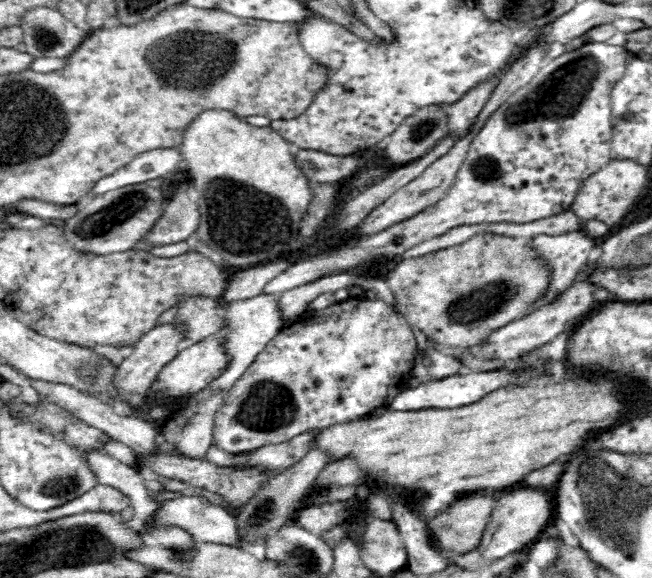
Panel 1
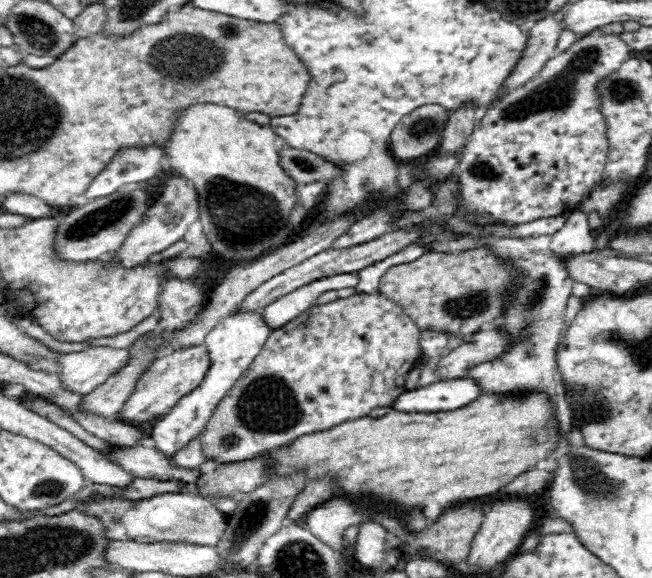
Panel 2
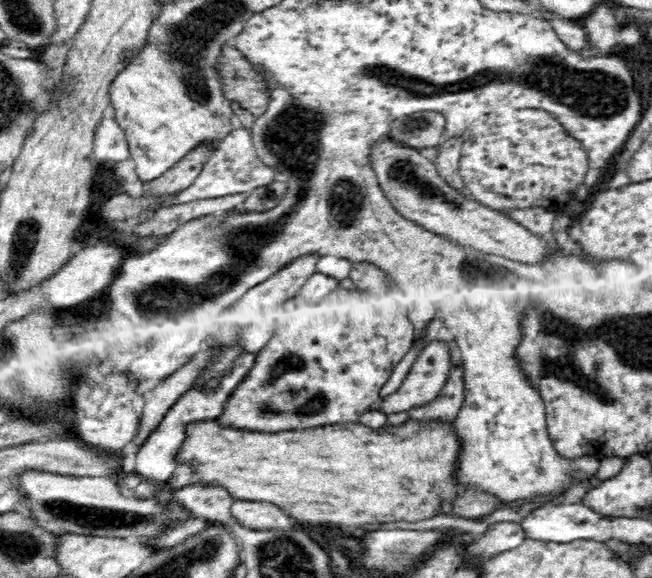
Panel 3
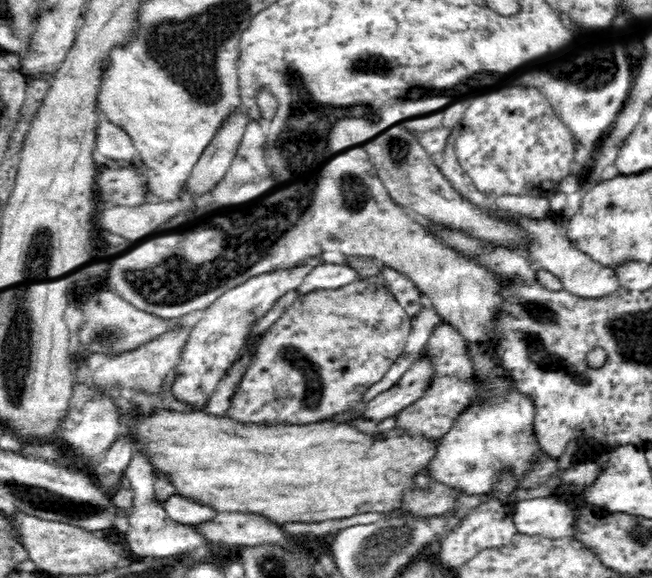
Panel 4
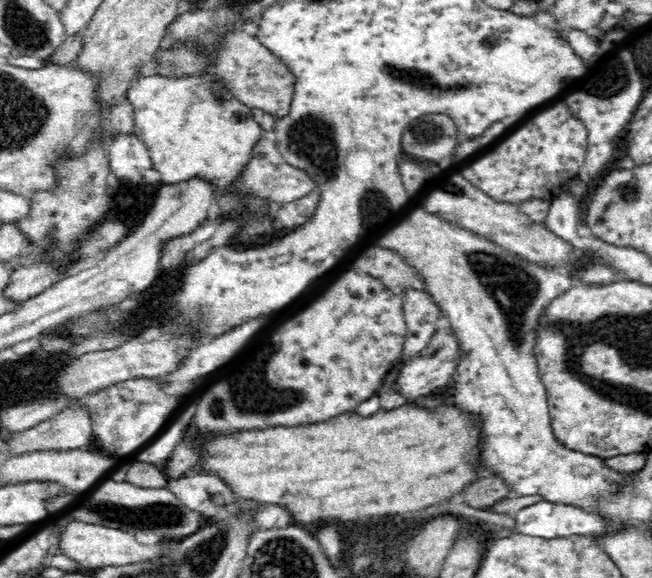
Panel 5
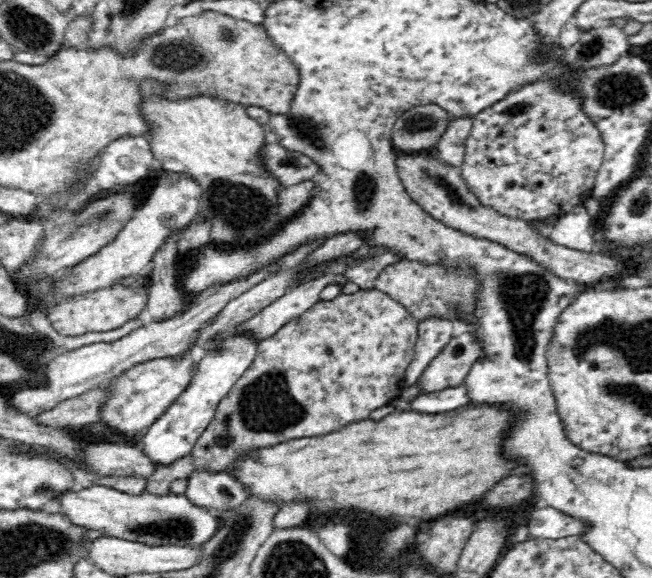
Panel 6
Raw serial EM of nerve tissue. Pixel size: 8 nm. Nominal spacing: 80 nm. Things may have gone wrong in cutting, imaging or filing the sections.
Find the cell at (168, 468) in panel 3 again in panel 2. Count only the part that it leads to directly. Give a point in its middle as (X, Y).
(233, 346)

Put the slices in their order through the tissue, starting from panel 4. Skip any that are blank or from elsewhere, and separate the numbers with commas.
4, 3, 5, 6, 2, 1

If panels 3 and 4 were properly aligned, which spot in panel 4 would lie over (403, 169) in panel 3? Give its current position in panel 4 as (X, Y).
(407, 158)

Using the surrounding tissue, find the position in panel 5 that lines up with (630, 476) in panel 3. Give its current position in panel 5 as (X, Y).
(624, 475)

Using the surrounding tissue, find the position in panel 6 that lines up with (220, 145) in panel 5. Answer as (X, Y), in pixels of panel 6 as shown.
(213, 136)

